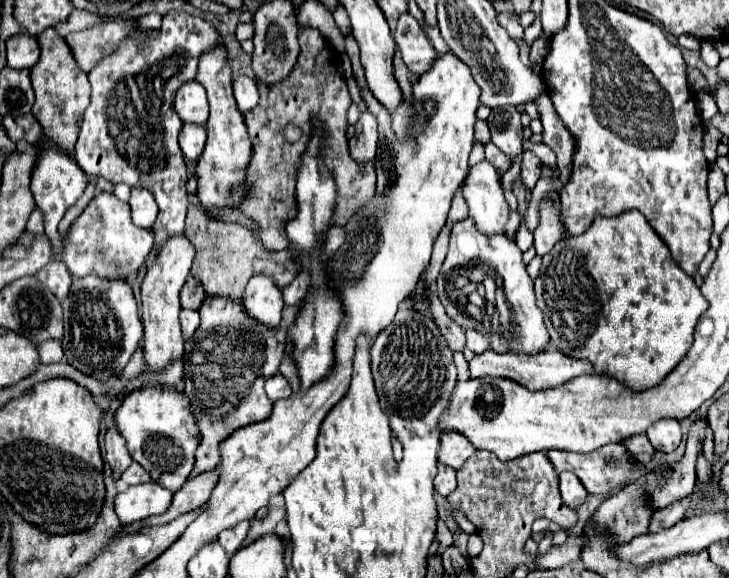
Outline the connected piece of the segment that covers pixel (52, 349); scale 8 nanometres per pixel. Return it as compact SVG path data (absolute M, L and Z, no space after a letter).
M47 340L37 350L39 350L41 364L53 364L53 362L59 362L63 358L61 340Z

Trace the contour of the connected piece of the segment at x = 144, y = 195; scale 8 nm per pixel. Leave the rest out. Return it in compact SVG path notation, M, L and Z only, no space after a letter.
M133 188L129 206L131 206L133 224L139 226L139 228L151 230L151 226L157 218L157 202L155 202L153 194L145 188Z

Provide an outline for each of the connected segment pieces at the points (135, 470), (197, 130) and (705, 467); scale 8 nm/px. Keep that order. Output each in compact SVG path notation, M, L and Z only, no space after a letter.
M133 462L123 474L121 474L121 480L125 482L125 484L145 484L145 482L149 482L151 480L151 476L149 476L149 472L145 472L143 470L143 466L141 464L137 464L137 462Z
M183 124L179 134L179 144L187 160L197 160L205 148L205 126Z
M702 451L698 454L696 469L697 469L697 480L699 480L699 486L703 486L703 484L705 484L705 480L709 478L709 469L711 469L711 465L703 456Z

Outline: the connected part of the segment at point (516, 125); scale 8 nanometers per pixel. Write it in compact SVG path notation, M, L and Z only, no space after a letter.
M515 106L505 108L493 108L487 124L491 128L491 142L505 152L511 160L523 152L523 126L521 126L521 114Z

